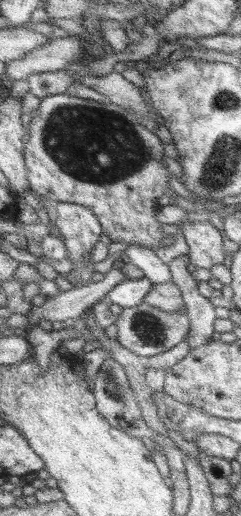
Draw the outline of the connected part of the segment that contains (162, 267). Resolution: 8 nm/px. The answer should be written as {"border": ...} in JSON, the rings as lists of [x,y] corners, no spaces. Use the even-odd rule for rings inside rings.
{"border":[[[132,245],[123,252],[123,258],[125,263],[135,265],[142,270],[145,277],[155,284],[164,284],[173,280],[171,267],[152,248]]]}

